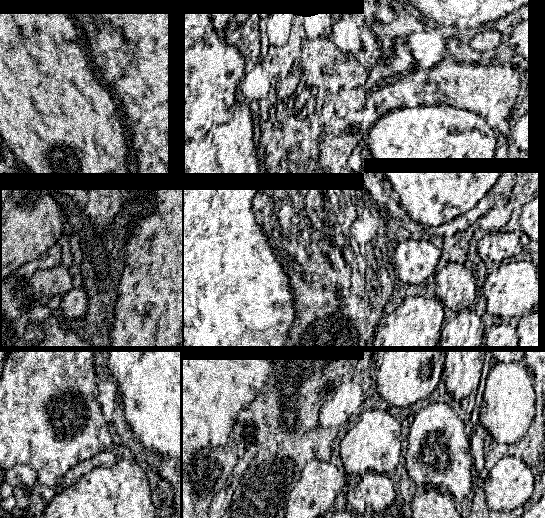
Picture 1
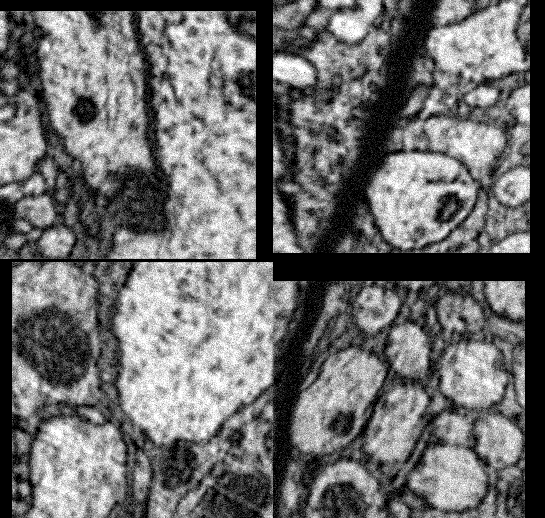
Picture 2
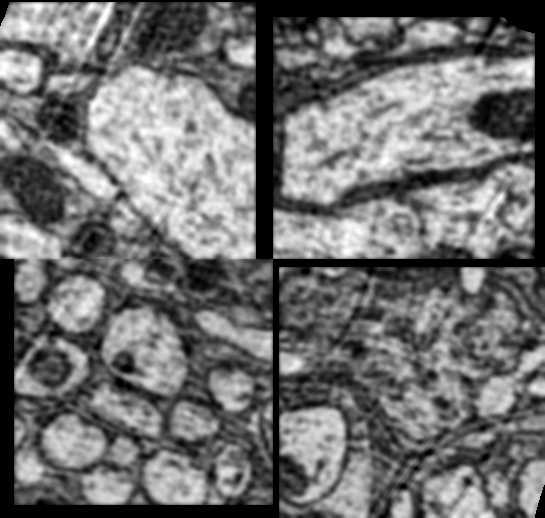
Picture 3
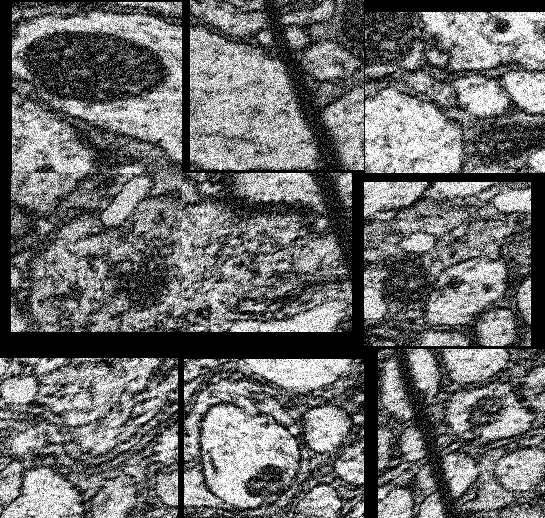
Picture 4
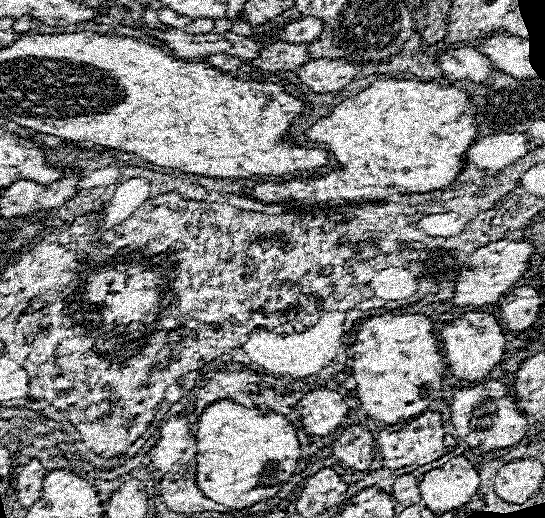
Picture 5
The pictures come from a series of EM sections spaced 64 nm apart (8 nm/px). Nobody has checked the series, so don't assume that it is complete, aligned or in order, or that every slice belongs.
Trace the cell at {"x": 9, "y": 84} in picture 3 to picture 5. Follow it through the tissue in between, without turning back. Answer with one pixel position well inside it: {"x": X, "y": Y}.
{"x": 464, "y": 62}

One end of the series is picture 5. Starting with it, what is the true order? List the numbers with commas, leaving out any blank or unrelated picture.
5, 4, 3, 2, 1

